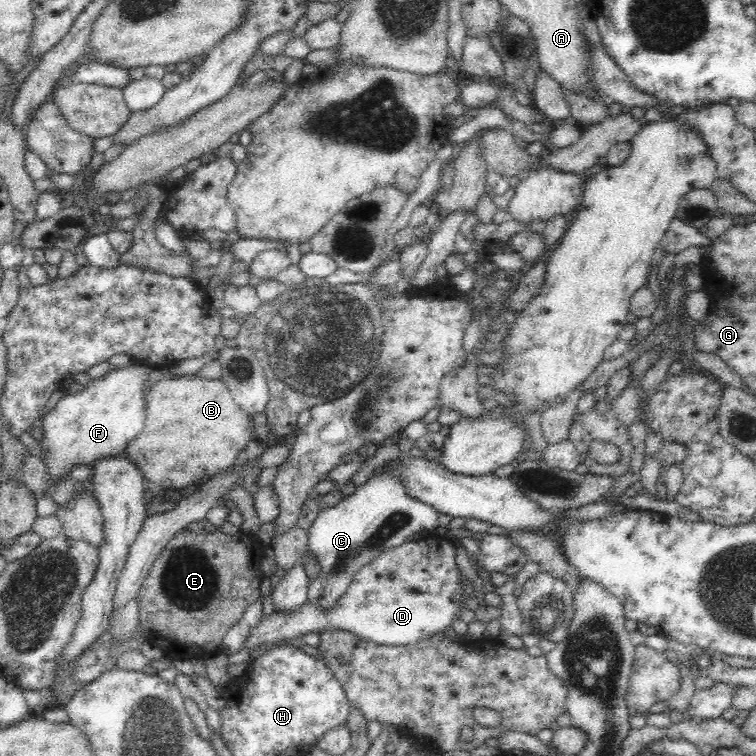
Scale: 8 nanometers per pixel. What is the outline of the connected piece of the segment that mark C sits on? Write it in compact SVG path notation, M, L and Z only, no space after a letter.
M390 467L379 475L376 473L365 484L357 486L353 493L343 497L336 506L319 510L307 529L307 548L320 565L319 575L308 578L301 562L287 570L271 593L273 612L288 612L304 603L330 610L363 566L376 560L384 550L405 543L410 536L436 528L438 516L432 506L408 495L396 467Z

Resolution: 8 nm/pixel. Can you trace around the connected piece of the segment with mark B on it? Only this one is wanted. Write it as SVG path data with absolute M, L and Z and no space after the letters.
M166 375L163 380L158 381L156 384L152 385L149 392L144 394L146 397L146 414L144 418L144 426L140 431L140 434L137 434L134 439L129 440L126 445L125 451L128 455L128 459L142 471L142 476L145 479L148 479L157 484L158 487L164 489L174 489L178 490L180 488L190 486L190 484L201 483L207 481L213 474L216 474L218 471L227 469L228 467L233 466L236 456L240 454L241 450L244 450L244 447L250 439L254 438L254 430L252 418L248 417L242 409L236 404L236 401L231 396L229 388L226 386L226 383L219 380L206 380L206 378L199 378L196 375L193 376L180 376L173 377Z

